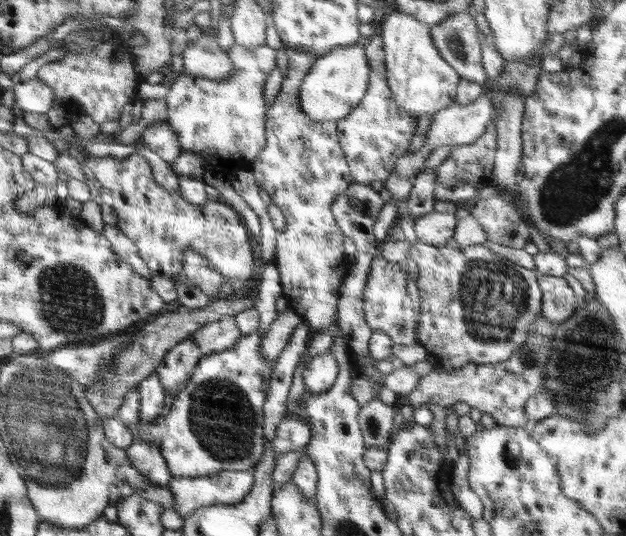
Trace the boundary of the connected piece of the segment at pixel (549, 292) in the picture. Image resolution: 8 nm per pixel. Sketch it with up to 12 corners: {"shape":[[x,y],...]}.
{"shape":[[537,275],[541,316],[563,323],[577,309],[564,277]]}

